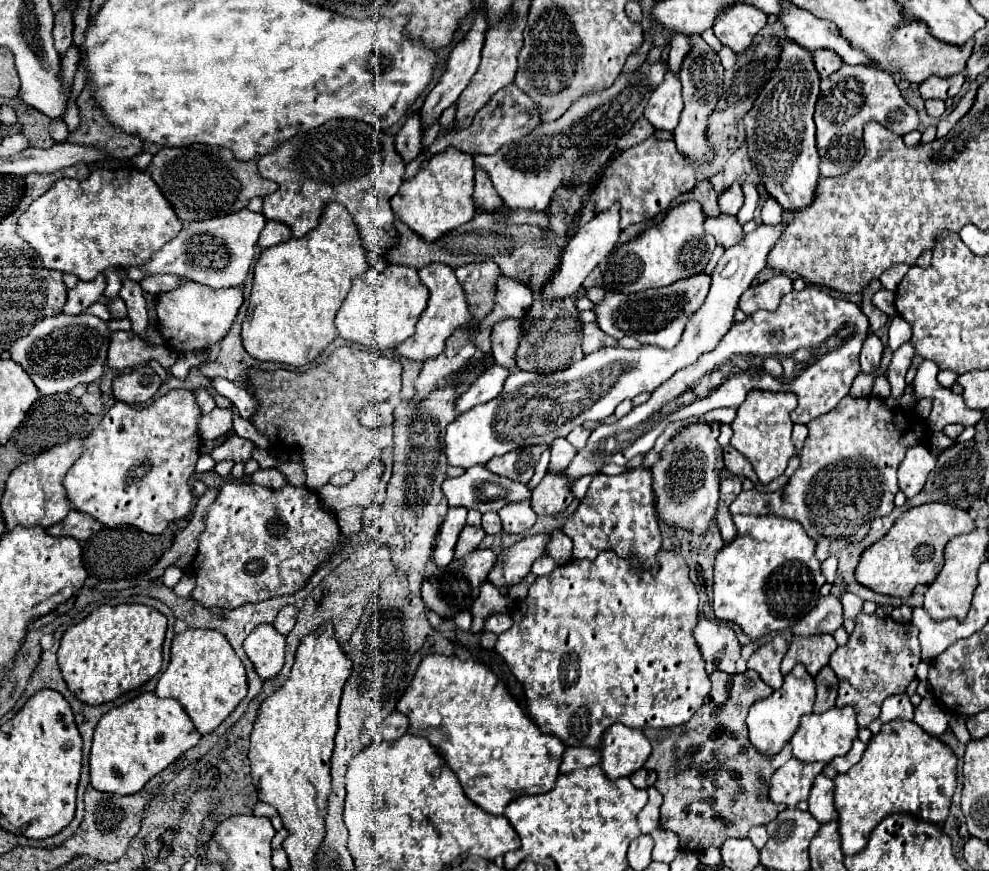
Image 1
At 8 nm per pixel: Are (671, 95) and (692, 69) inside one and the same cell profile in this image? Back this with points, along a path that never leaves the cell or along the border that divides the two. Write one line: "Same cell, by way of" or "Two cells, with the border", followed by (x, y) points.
Two cells, with the border (673, 133), (675, 131), (675, 128), (677, 128), (677, 126), (679, 125), (680, 117), (684, 110), (682, 84), (679, 80), (679, 77)

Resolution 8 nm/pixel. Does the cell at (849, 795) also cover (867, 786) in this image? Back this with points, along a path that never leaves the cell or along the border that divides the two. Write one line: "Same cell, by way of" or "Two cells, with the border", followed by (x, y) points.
Same cell, by way of (853, 783)

